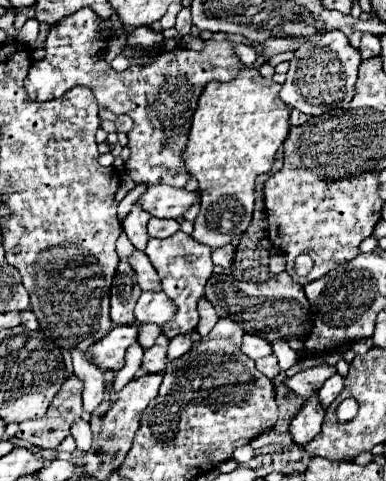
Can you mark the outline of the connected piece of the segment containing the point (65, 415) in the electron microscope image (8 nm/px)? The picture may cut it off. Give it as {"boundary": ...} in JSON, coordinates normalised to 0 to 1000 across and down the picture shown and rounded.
{"boundary":[[[179,782],[158,807],[158,815],[137,827],[127,857],[106,873],[54,877],[39,911],[70,915],[80,927],[96,931],[148,931],[174,906],[184,881],[210,869],[215,840],[210,840],[210,790]]]}

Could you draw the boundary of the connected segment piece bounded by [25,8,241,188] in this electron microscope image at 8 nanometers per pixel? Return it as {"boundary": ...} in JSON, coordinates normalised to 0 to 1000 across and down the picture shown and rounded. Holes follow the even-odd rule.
{"boundary":[[[215,17],[210,25],[158,42],[127,67],[117,87],[122,116],[80,133],[65,166],[75,204],[96,212],[127,212],[163,200],[179,183],[225,179],[251,208],[262,249],[298,254],[298,245],[313,237],[329,237],[345,249],[345,266],[329,279],[339,312],[329,362],[339,374],[350,383],[438,383],[474,391],[490,374],[490,362],[469,341],[469,316],[484,299],[510,208],[547,166],[604,166],[624,141],[619,121],[588,83],[536,83],[531,104],[521,108],[459,100],[448,108],[422,108],[402,121],[386,121],[376,133],[339,125],[339,137],[324,150],[298,150],[288,133],[267,125],[262,108],[231,112],[231,100],[246,100],[246,87],[277,87],[277,67],[267,67],[256,50],[262,37],[251,37],[236,17]],[[370,200],[381,208],[376,225]]]}

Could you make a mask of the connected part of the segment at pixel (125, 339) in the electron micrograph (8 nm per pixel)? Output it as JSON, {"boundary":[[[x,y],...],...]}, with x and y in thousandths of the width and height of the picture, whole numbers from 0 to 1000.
{"boundary":[[[313,678],[313,682],[293,682],[267,707],[256,707],[251,715],[241,715],[225,732],[236,753],[262,765],[262,769],[313,769],[319,765],[319,744],[324,744],[324,728],[334,715],[345,715],[355,707],[355,678]]]}

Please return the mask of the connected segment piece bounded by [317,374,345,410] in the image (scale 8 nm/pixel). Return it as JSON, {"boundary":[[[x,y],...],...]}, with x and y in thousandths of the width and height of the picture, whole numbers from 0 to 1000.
{"boundary":[[[868,778],[868,782],[858,782],[842,798],[837,798],[837,807],[826,811],[826,840],[832,840],[832,848],[852,848],[852,840],[878,823],[878,815],[889,811],[889,786],[878,782],[878,778]]]}

